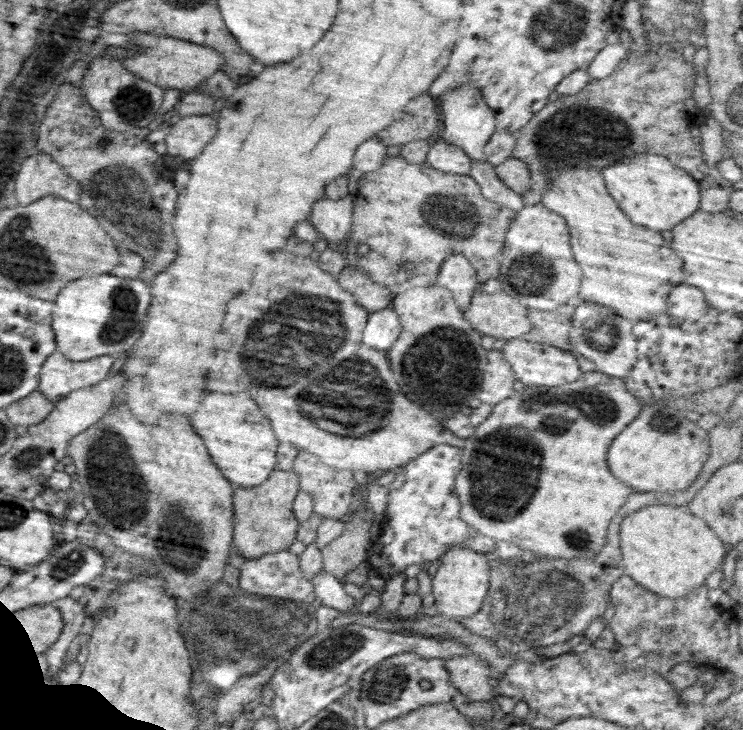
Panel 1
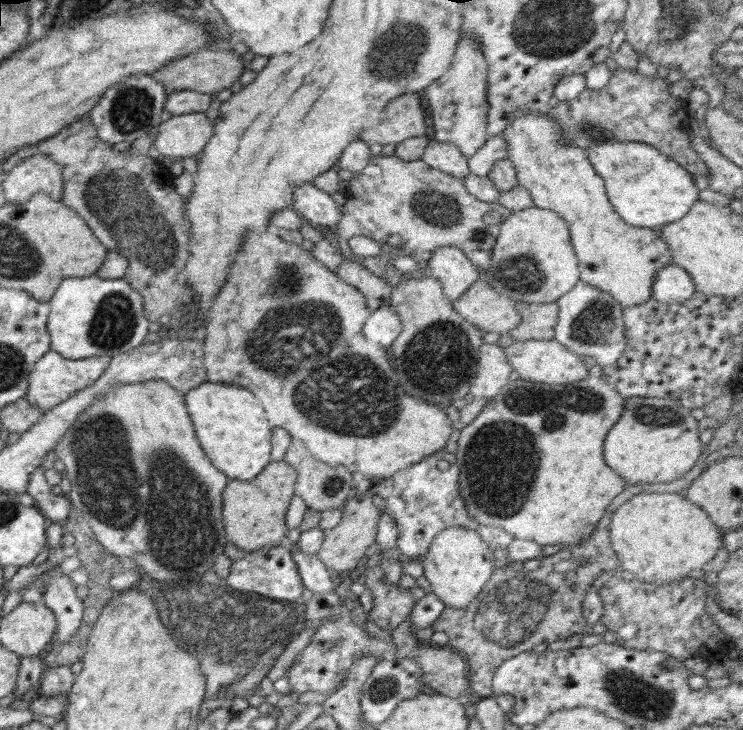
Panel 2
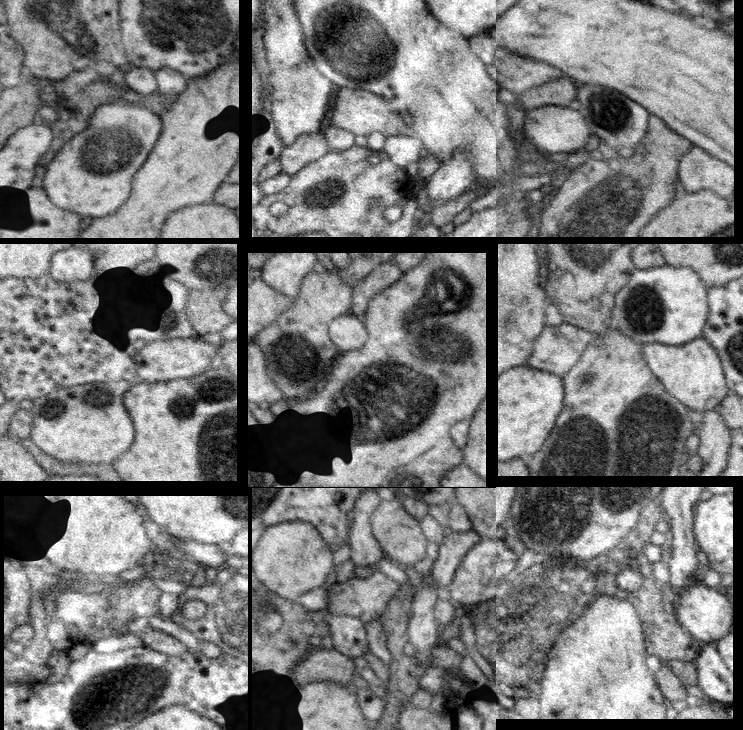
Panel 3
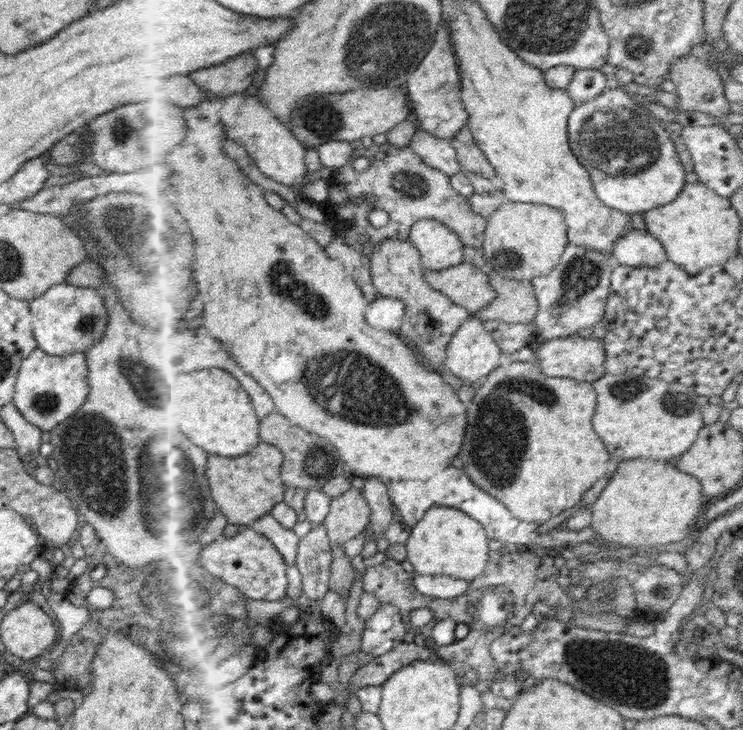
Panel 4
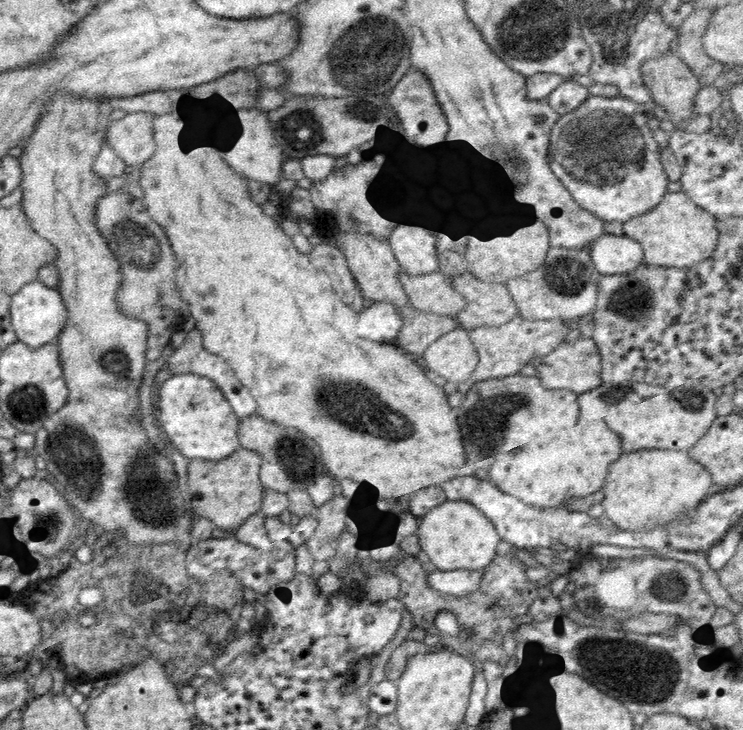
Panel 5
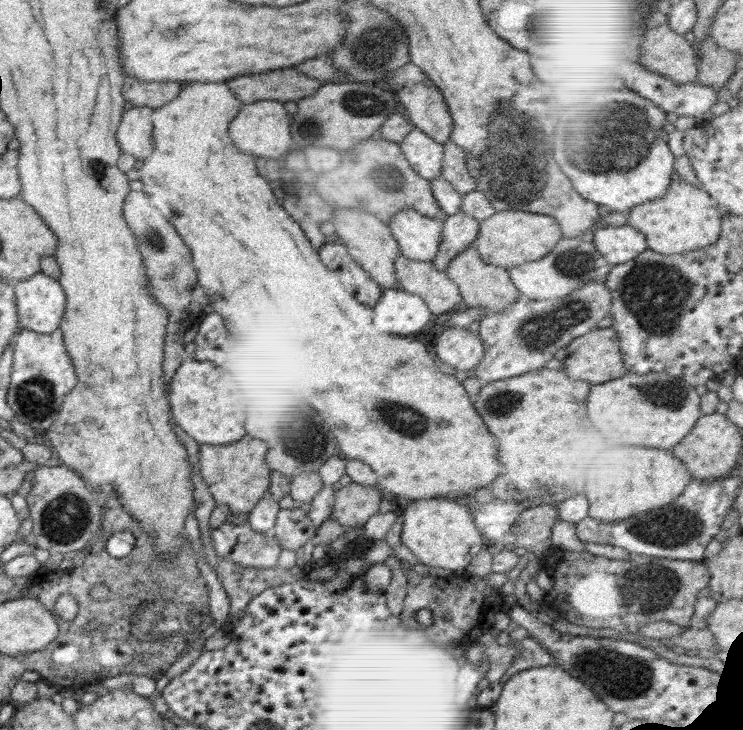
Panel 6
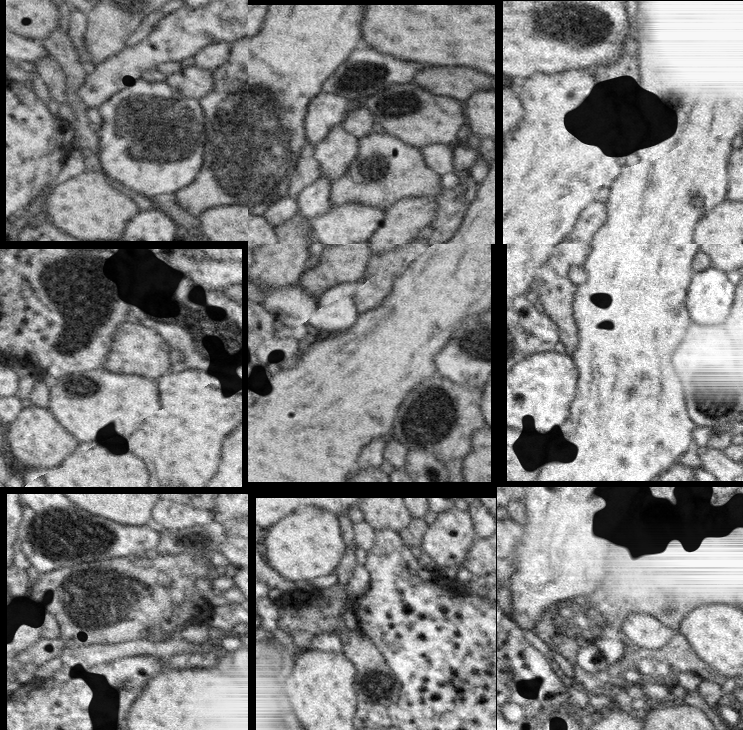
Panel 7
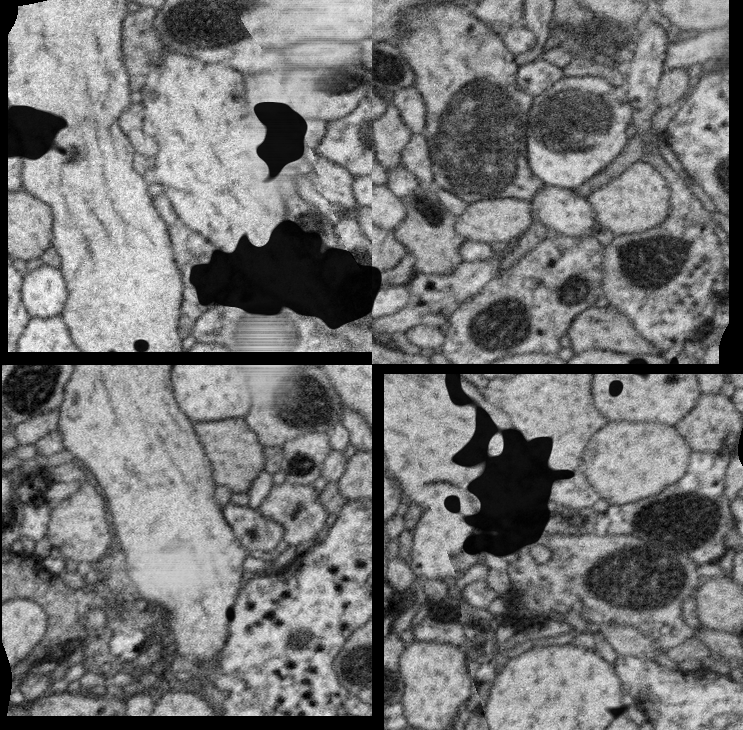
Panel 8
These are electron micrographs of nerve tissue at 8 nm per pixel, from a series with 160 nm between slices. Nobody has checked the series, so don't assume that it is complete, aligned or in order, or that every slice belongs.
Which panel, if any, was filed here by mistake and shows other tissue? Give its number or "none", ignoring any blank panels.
none

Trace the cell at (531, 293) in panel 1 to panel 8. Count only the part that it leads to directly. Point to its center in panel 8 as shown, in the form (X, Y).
(489, 221)

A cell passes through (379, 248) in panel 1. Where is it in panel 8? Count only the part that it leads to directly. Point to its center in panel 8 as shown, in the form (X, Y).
(365, 143)

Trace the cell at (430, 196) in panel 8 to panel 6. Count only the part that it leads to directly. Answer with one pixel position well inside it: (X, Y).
(484, 287)

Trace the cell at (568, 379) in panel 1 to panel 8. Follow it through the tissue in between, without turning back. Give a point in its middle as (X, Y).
(608, 329)

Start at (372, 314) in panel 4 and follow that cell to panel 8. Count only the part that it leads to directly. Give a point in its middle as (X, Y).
(388, 301)

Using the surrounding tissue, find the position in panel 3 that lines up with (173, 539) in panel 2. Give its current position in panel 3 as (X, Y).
(559, 528)

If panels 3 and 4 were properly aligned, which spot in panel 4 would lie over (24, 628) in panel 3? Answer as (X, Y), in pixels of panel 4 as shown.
(721, 612)

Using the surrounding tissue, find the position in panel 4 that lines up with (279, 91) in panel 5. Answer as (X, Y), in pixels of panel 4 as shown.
(292, 78)

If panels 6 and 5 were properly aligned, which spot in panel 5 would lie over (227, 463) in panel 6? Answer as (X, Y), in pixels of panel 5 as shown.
(213, 469)

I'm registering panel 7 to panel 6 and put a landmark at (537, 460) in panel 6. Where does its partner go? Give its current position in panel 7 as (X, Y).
(190, 470)

